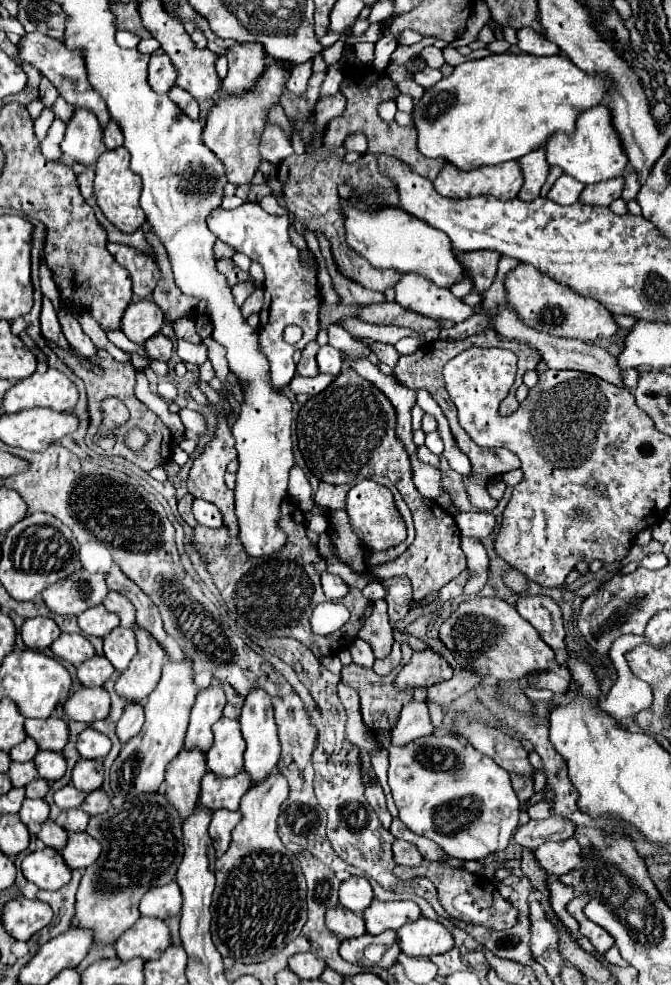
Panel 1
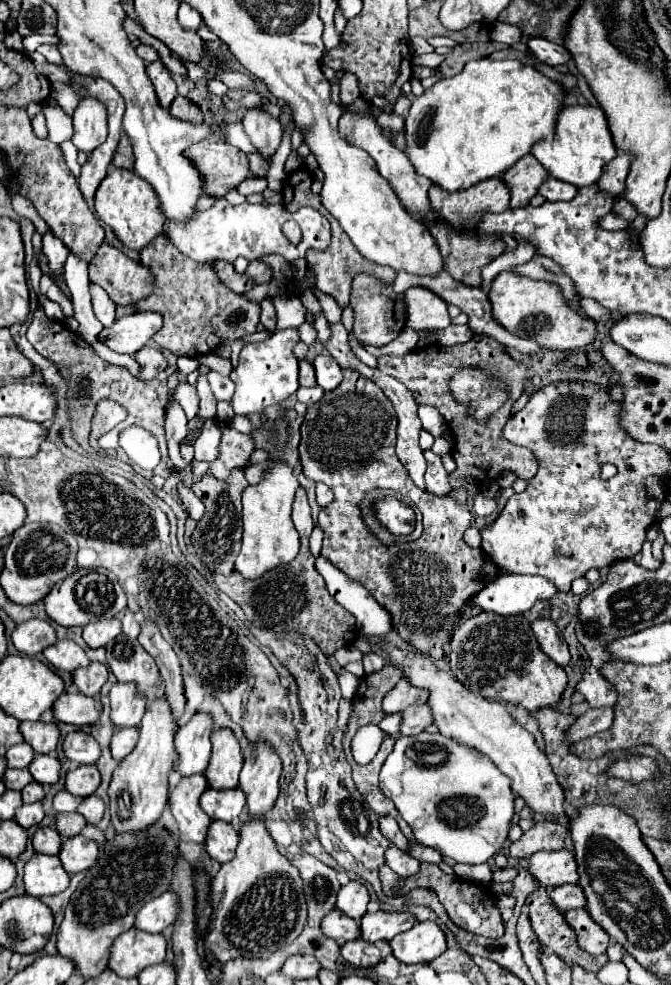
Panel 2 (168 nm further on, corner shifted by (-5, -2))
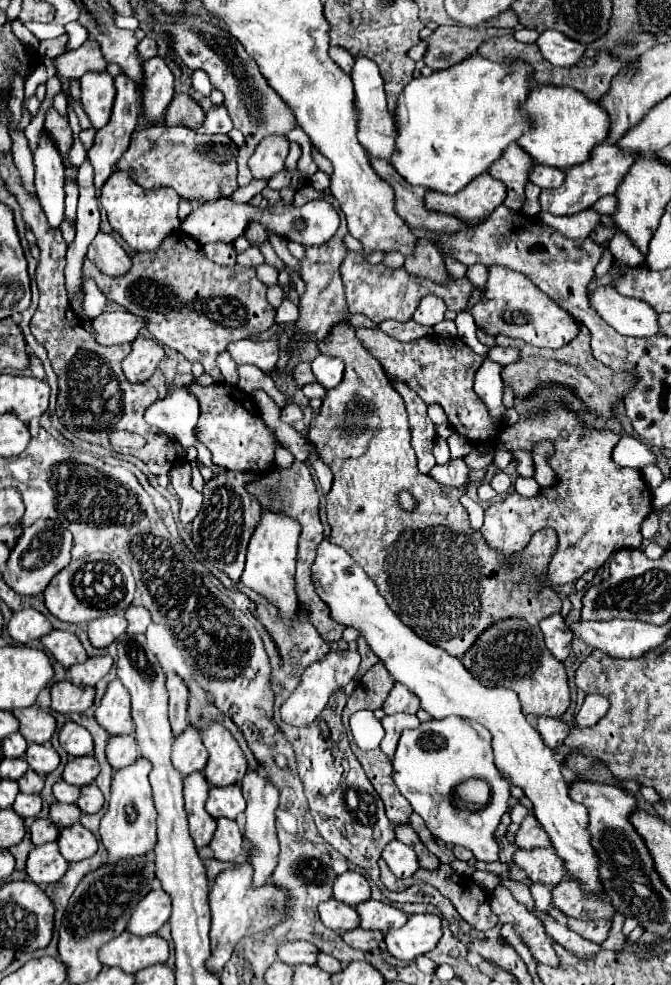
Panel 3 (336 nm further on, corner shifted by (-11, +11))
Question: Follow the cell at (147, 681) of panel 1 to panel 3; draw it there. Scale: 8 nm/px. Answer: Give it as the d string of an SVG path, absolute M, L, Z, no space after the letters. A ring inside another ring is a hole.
M120 680L108 684L108 690L94 712L94 718L110 736L124 736L132 732L130 698Z

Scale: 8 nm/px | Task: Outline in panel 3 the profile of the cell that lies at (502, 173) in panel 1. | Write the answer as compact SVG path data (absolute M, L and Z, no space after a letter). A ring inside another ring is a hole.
M486 172L476 176L464 190L456 194L440 194L440 192L426 192L424 206L438 214L450 214L458 220L468 220L468 224L476 224L496 206L500 206L506 198L506 188L488 176Z

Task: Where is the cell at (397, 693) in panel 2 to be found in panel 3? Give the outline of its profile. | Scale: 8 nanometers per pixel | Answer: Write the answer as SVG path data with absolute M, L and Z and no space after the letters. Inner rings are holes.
M394 684L392 692L388 694L382 710L386 712L386 716L390 714L398 714L398 712L406 712L406 714L416 714L420 708L420 700L416 696L412 696L412 692L402 686L402 684Z

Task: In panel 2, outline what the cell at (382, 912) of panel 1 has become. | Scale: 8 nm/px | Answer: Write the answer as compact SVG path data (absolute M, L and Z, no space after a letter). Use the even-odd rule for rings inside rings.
M374 911L366 913L360 919L362 939L374 943L380 939L390 941L398 933L404 933L416 923L416 917L412 913L390 913L390 911Z

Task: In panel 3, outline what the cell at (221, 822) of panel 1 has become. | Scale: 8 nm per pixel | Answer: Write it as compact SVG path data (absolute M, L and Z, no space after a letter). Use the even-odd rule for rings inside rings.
M220 818L216 820L218 828L210 842L214 858L220 862L236 862L242 854L242 832L234 820Z

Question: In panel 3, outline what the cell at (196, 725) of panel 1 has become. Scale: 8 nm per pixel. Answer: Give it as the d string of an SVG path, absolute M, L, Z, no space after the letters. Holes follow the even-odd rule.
M188 726L172 744L172 764L182 774L202 772L208 760L208 750L202 746L200 730Z

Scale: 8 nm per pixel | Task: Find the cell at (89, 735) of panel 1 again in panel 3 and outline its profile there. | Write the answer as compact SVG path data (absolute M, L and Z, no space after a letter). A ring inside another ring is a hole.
M70 720L60 728L58 742L70 756L90 756L94 750L90 732L84 726Z

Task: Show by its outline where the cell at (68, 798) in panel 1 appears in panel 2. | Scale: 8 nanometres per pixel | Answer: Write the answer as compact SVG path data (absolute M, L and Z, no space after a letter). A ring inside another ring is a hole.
M66 789L54 795L54 809L56 809L58 813L66 813L66 811L76 811L80 803L82 803L82 797L70 795L70 793L66 791Z

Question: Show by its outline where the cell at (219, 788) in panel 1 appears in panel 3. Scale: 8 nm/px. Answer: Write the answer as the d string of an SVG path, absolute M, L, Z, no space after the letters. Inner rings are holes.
M234 784L234 786L226 786L226 788L210 788L210 796L206 800L206 812L212 818L230 818L230 820L238 820L242 818L246 810L246 802L242 796L242 790Z

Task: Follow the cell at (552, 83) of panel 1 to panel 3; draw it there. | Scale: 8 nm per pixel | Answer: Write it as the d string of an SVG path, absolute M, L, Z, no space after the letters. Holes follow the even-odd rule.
M474 54L448 70L432 72L430 76L416 76L408 86L404 86L396 102L394 124L398 136L390 164L412 186L424 186L426 190L444 194L460 192L470 180L484 174L488 166L502 156L508 144L516 142L524 134L528 122L520 112L520 104L534 86L536 82L532 80L532 68L524 62L498 64L480 58L480 54Z

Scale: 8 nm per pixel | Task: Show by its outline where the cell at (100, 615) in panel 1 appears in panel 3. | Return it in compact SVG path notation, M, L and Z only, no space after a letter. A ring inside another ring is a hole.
M114 614L114 616L102 616L88 624L88 638L94 648L106 648L112 642L116 642L124 630L126 630L126 618Z

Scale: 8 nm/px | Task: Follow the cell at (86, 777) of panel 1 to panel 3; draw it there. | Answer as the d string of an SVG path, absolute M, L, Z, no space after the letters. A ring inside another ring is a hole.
M80 756L80 758L68 760L62 778L64 782L74 786L86 786L96 780L98 772L100 772L100 766L94 756Z

